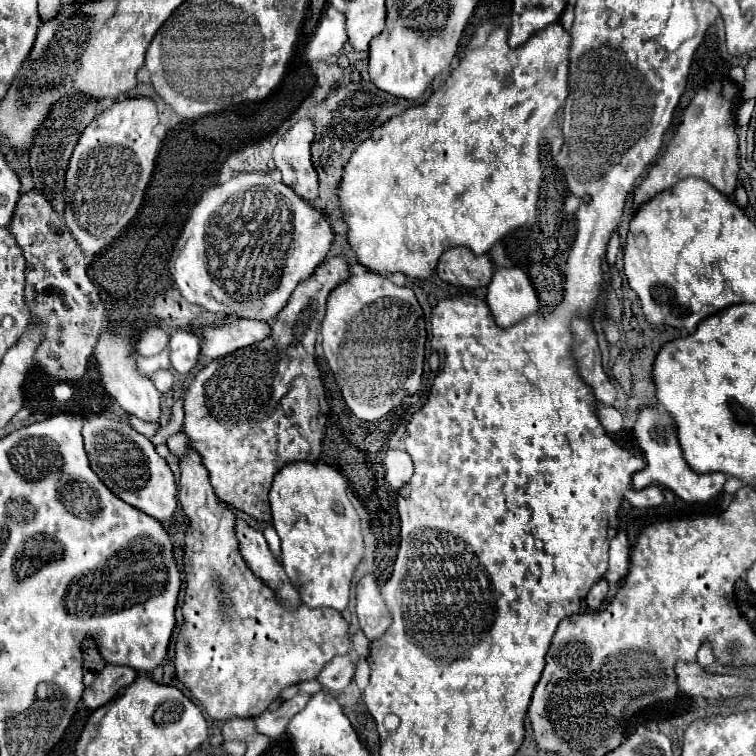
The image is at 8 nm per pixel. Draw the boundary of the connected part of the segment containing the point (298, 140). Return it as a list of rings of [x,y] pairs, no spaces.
[[[299,119],[281,137],[273,153],[283,183],[307,201],[317,199],[317,171],[311,163],[313,139],[313,119]]]

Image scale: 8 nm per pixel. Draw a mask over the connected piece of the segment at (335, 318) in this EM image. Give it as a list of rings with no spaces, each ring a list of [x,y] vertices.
[[[373,271],[349,277],[327,299],[321,335],[321,345],[333,345],[323,347],[325,351],[339,351],[335,357],[327,357],[327,363],[335,373],[345,403],[359,419],[385,419],[405,395],[415,395],[421,389],[427,333],[423,311],[409,287],[397,287]]]

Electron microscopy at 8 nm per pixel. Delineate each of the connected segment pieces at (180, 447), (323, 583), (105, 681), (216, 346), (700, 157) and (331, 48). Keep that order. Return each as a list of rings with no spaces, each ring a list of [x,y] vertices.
[[[177,433],[177,435],[173,435],[173,437],[169,437],[169,441],[167,441],[167,447],[177,455],[177,457],[181,457],[183,455],[183,451],[185,451],[185,443],[187,443],[187,439],[185,439],[185,435],[183,433]]]
[[[293,461],[275,473],[269,491],[273,527],[281,539],[281,563],[287,577],[293,581],[293,585],[297,585],[301,601],[307,607],[333,607],[343,611],[349,603],[353,571],[363,557],[363,537],[357,511],[347,497],[347,485],[347,479],[335,467],[323,461]]]
[[[105,665],[103,671],[91,683],[91,687],[87,687],[83,691],[83,703],[89,709],[97,709],[97,707],[105,705],[107,701],[111,701],[119,693],[119,689],[129,685],[135,677],[137,677],[137,673],[129,667]]]
[[[239,319],[219,327],[207,327],[203,331],[201,355],[209,359],[217,359],[241,347],[263,341],[265,337],[269,337],[269,333],[271,333],[269,323],[253,321],[253,319]]]
[[[715,79],[707,83],[687,105],[683,111],[683,121],[675,131],[675,137],[667,145],[663,157],[659,157],[657,165],[649,169],[645,179],[635,191],[635,209],[649,201],[653,195],[673,187],[677,181],[685,177],[701,177],[719,189],[725,195],[733,195],[737,187],[739,175],[739,135],[737,135],[737,121],[735,111],[741,99],[741,87],[731,79]]]
[[[329,7],[317,25],[317,31],[313,33],[313,39],[307,45],[305,57],[307,61],[333,57],[343,49],[345,41],[347,41],[345,17],[335,7]]]

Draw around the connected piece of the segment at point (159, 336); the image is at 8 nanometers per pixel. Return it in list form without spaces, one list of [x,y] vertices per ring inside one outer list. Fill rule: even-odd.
[[[153,327],[153,329],[145,329],[141,339],[137,341],[137,351],[143,355],[143,357],[151,357],[151,355],[157,355],[161,353],[161,349],[169,343],[169,337],[159,329],[159,327]]]

